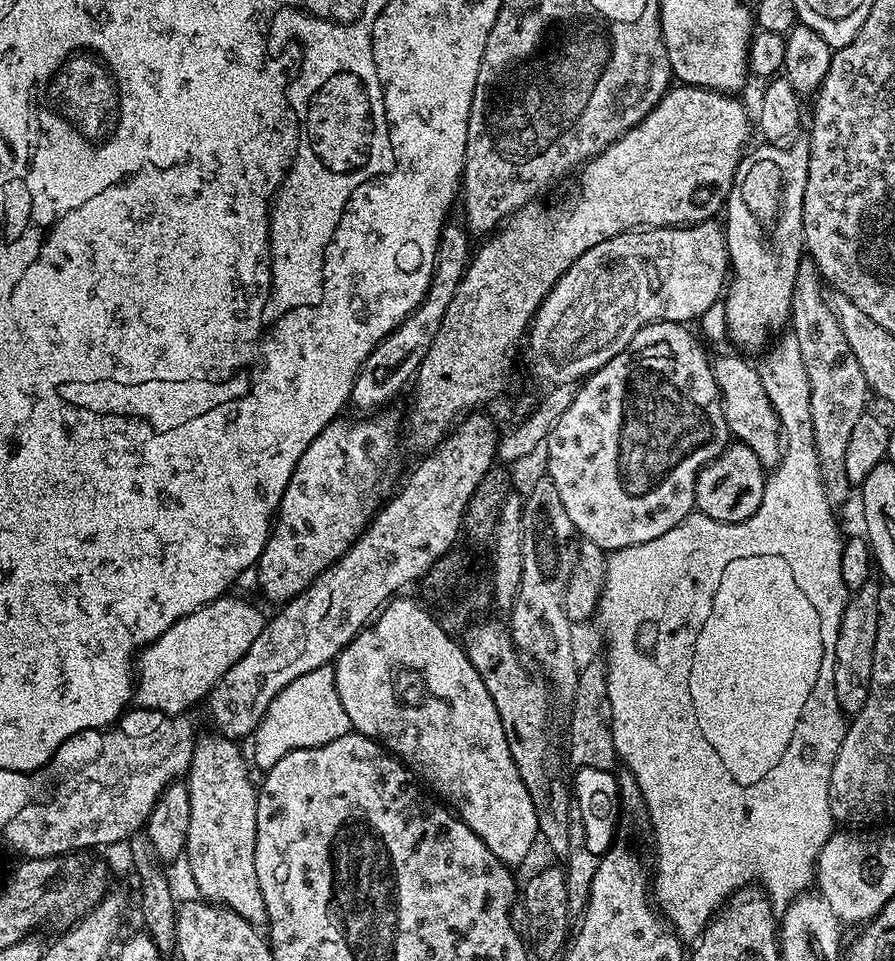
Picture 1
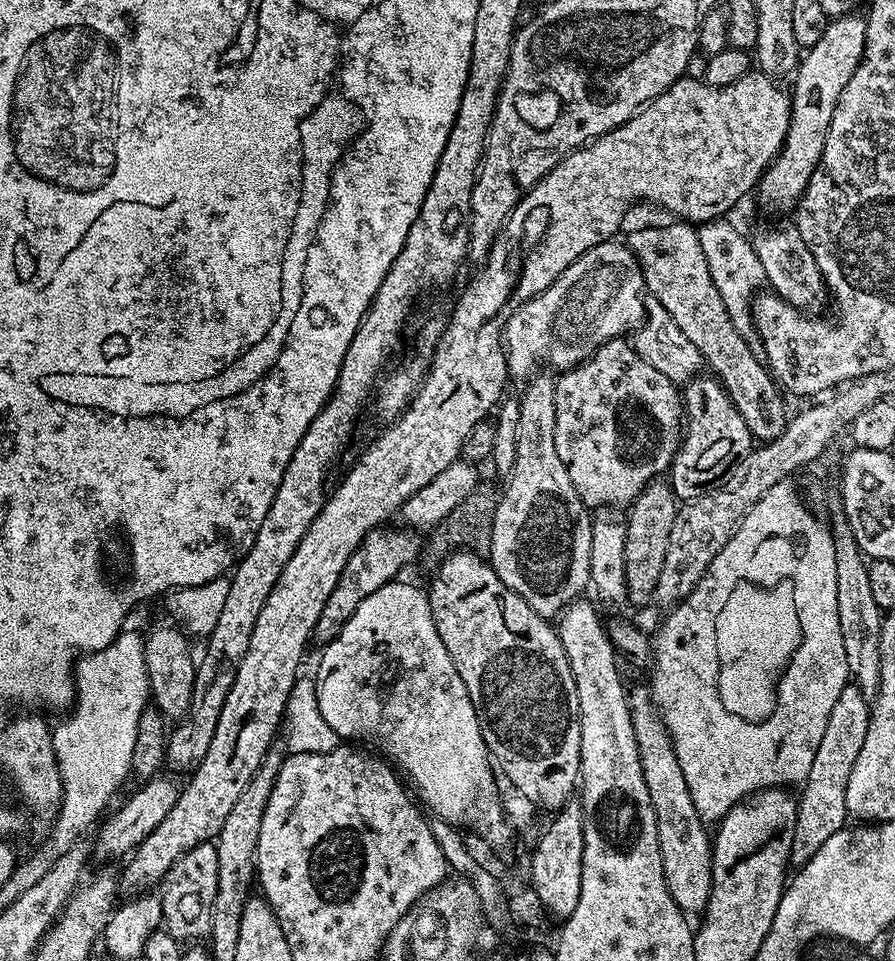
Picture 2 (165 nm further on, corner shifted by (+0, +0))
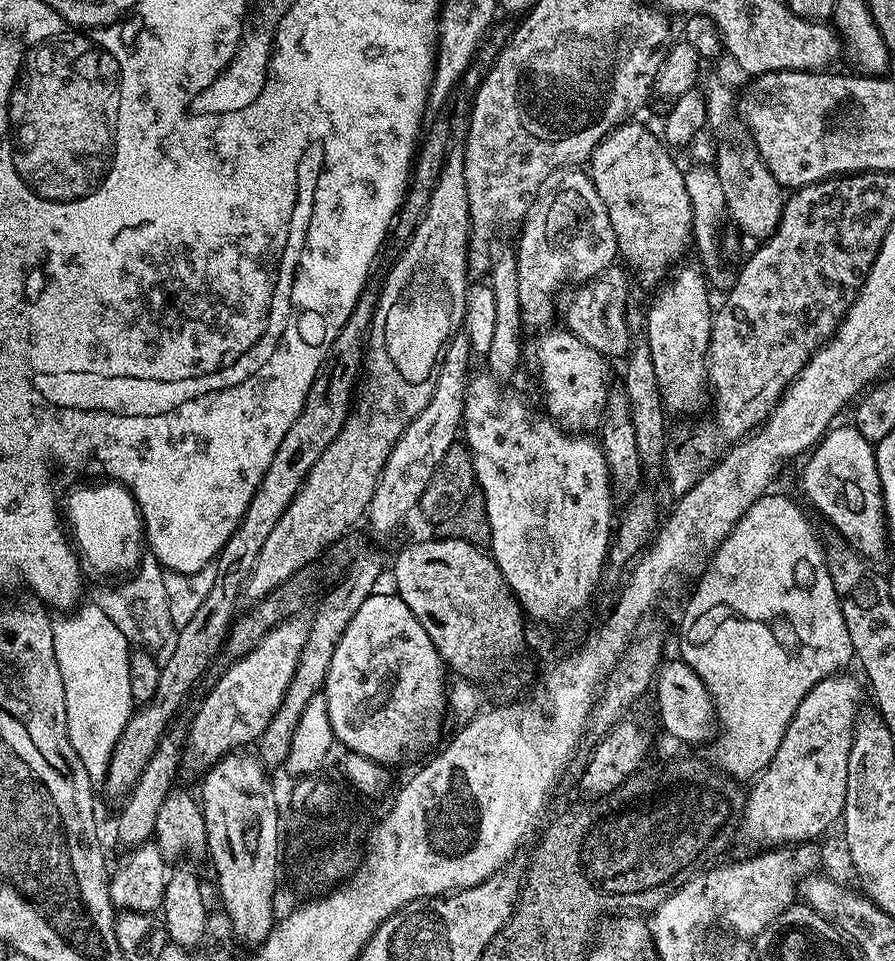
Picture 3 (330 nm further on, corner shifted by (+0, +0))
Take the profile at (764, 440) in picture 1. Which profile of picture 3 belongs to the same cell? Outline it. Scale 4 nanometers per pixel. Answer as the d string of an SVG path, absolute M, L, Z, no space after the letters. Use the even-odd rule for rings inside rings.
M620 266L607 268L593 276L591 280L585 280L572 292L568 305L563 305L562 320L566 323L567 331L572 332L586 346L594 346L606 358L612 356L627 357L629 349L634 343L632 332L628 329L628 316L624 313L624 299L628 296L628 276L620 269Z

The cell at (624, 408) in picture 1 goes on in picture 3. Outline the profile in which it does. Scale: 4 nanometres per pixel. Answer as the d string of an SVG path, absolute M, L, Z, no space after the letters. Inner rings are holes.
M541 331L536 340L536 372L540 375L547 415L565 430L592 430L588 428L601 423L608 402L609 361L572 332L552 331Z

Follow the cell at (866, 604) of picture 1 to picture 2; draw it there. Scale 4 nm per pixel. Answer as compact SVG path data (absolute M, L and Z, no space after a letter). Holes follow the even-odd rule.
M849 682L842 694L838 694L834 707L830 709L830 722L826 722L822 742L818 742L818 754L814 754L810 774L798 792L794 842L790 857L793 865L803 866L807 860L814 858L818 846L822 846L822 842L826 842L830 834L845 827L849 819L846 810L846 782L850 782L850 770L854 770L854 762L862 750L862 742L866 742L869 715L869 697L864 696L860 688Z

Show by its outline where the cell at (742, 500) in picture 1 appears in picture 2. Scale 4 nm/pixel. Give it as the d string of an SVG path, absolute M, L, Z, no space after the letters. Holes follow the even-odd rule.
M701 374L687 381L682 388L686 427L670 469L670 485L680 502L693 500L703 492L722 486L754 450L752 431L746 426L742 414L738 414L724 385L707 375Z

